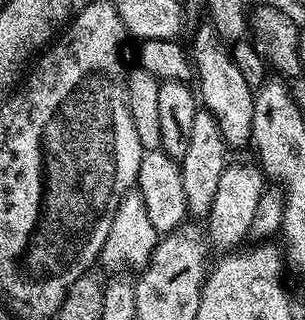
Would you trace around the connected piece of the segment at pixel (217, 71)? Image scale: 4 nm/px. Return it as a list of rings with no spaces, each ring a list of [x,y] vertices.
[[[201,23],[191,34],[190,56],[194,64],[194,77],[200,80],[198,97],[203,108],[208,110],[214,119],[218,119],[218,127],[228,147],[234,145],[247,146],[252,139],[252,120],[254,119],[254,89],[246,83],[242,71],[236,65],[229,46],[221,41],[216,26]]]

